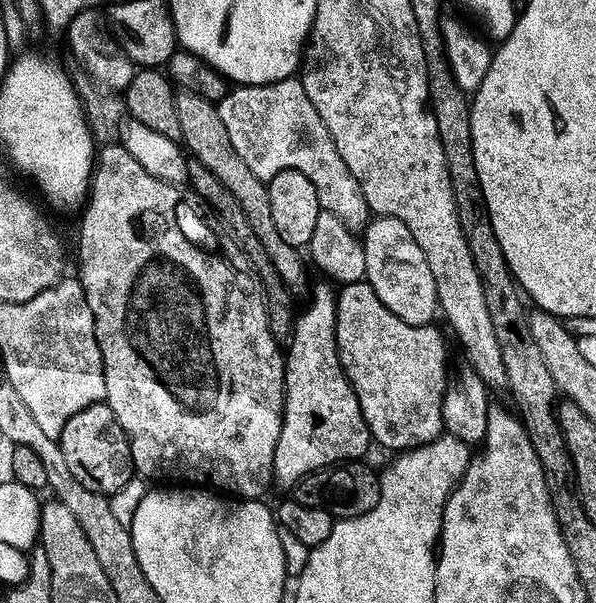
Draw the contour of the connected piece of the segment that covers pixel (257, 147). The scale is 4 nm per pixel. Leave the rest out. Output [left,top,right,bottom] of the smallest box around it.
[217,79,371,234]

